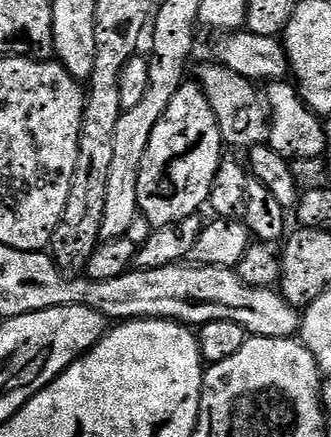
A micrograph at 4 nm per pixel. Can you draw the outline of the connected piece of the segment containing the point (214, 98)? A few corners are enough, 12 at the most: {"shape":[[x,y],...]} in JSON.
{"shape":[[211,60],[200,68],[228,147],[267,142],[260,87]]}

